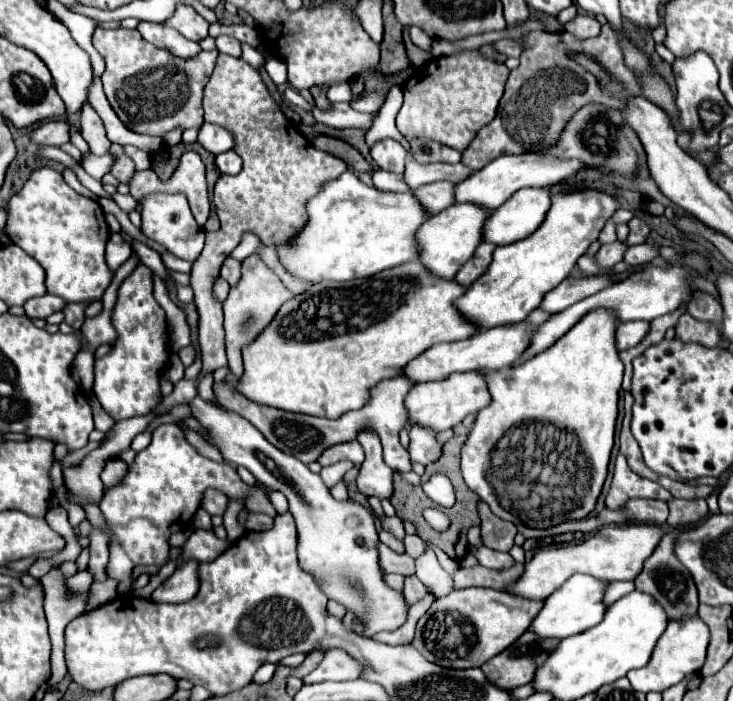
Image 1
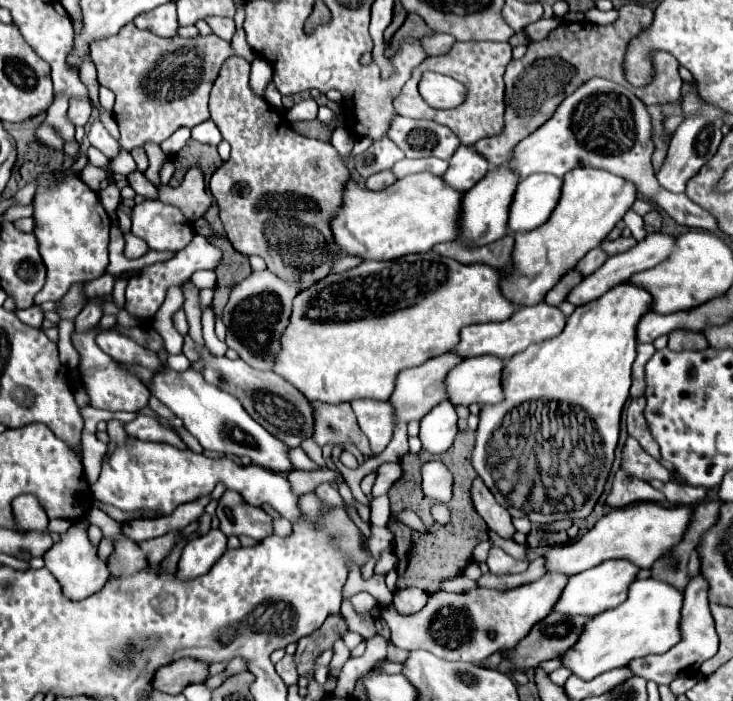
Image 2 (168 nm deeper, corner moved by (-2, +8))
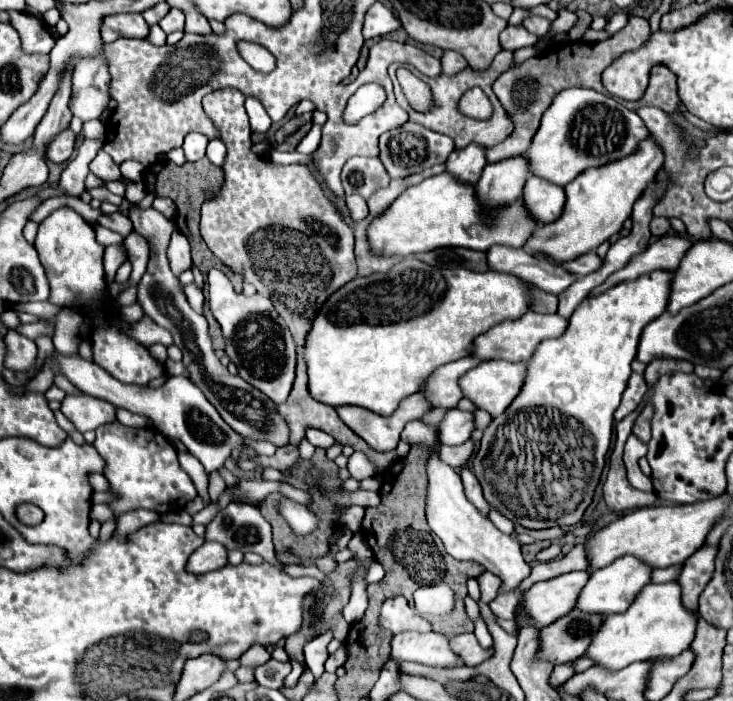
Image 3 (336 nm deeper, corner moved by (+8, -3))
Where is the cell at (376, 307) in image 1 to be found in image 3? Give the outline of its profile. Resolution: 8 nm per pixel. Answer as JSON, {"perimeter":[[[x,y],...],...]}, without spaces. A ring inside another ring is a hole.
{"perimeter":[[[412,256],[386,274],[358,276],[340,288],[316,316],[306,338],[306,364],[310,394],[330,406],[358,404],[380,416],[390,416],[404,398],[418,392],[432,372],[448,362],[466,358],[474,338],[502,320],[520,318],[530,308],[530,286],[518,276],[498,272],[472,272],[466,268],[436,268]]]}

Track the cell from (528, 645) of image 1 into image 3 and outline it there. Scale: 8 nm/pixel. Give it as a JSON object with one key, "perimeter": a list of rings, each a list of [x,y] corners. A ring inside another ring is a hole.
{"perimeter":[[[572,610],[554,624],[542,628],[540,656],[552,664],[564,664],[580,658],[592,642],[592,636],[600,630],[604,616]]]}

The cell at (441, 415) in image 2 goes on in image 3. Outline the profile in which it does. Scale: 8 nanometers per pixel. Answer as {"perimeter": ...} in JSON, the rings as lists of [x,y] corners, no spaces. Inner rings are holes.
{"perimeter":[[[452,408],[438,426],[442,444],[464,444],[474,430],[474,414]]]}

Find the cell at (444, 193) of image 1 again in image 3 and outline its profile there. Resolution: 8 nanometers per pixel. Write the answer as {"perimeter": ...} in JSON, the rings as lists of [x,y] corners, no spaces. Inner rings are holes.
{"perimeter":[[[468,144],[462,150],[454,150],[448,160],[446,160],[446,170],[454,172],[458,180],[476,184],[482,176],[484,166],[488,164],[486,160],[486,148],[482,144]]]}

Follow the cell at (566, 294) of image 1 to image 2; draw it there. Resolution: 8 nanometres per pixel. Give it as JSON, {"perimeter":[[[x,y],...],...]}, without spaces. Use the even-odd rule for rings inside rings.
{"perimeter":[[[658,231],[658,233],[650,233],[644,241],[640,241],[638,245],[634,245],[630,251],[608,257],[606,263],[604,263],[600,269],[596,269],[592,275],[586,275],[586,277],[580,281],[580,285],[576,285],[576,287],[568,293],[566,301],[572,303],[572,305],[584,305],[584,303],[588,303],[588,301],[592,301],[592,299],[604,295],[604,291],[608,291],[608,289],[612,289],[614,285],[624,283],[626,279],[630,279],[630,275],[634,275],[634,273],[638,273],[638,271],[644,271],[644,269],[650,269],[650,267],[658,265],[660,261],[664,261],[664,259],[668,257],[668,253],[672,251],[672,245],[674,245],[674,237],[672,237],[672,235],[660,233],[660,231]]]}

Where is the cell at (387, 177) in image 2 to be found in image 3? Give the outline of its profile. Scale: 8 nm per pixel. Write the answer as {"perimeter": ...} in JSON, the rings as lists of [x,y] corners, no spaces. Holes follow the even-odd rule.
{"perimeter":[[[348,196],[346,198],[346,206],[350,210],[350,216],[354,222],[358,220],[364,220],[368,216],[368,206],[366,206],[366,200],[362,200],[360,196]]]}

